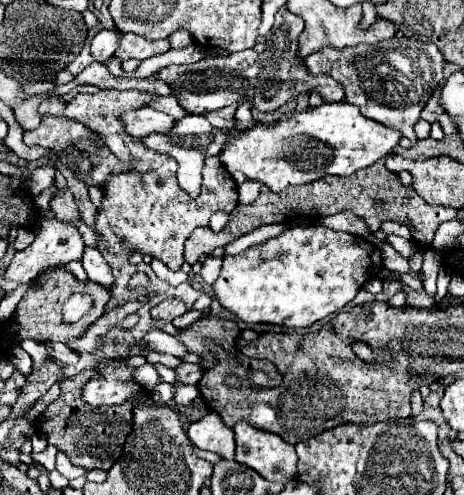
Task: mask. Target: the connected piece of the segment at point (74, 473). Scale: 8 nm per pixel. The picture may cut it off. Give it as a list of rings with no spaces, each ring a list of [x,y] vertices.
[[[58,451],[58,453],[56,453],[56,469],[58,469],[64,477],[68,477],[68,479],[74,479],[74,477],[86,475],[80,467],[74,467],[74,465],[64,457],[64,453],[62,453],[62,451]]]

